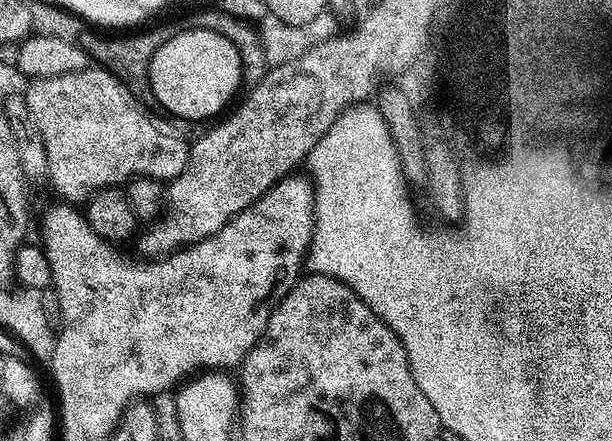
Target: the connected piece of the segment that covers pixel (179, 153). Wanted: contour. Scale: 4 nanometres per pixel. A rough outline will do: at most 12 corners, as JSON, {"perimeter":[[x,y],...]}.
{"perimeter":[[106,69],[23,98],[50,188],[87,202],[182,174],[189,141]]}

